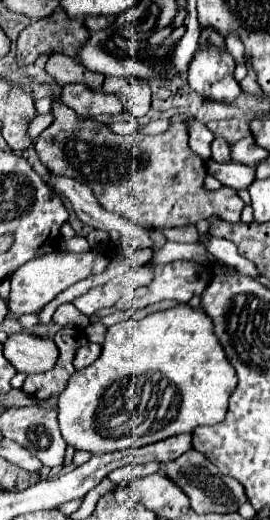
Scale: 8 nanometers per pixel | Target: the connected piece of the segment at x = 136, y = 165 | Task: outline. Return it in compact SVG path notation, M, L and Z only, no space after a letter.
M53 101L53 113L55 121L47 131L39 135L35 141L35 151L41 159L41 163L51 171L59 173L71 179L83 181L97 201L107 209L115 211L127 219L131 219L139 227L153 227L153 229L167 229L167 227L185 227L185 225L195 225L197 221L209 219L209 217L219 217L229 223L237 223L241 217L241 211L245 203L239 199L235 189L223 185L221 191L207 191L203 187L205 179L205 161L197 155L191 153L187 145L187 127L185 123L173 123L165 133L161 135L115 135L107 129L105 123L99 123L95 119L81 119L73 109L67 105Z

